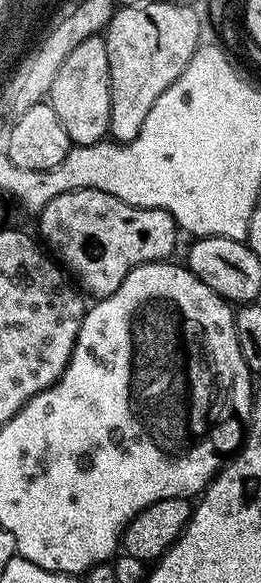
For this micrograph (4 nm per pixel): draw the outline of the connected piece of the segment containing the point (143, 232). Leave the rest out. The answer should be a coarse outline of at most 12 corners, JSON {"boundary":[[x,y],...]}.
{"boundary":[[99,190],[40,211],[41,241],[95,299],[169,259],[178,222]]}

